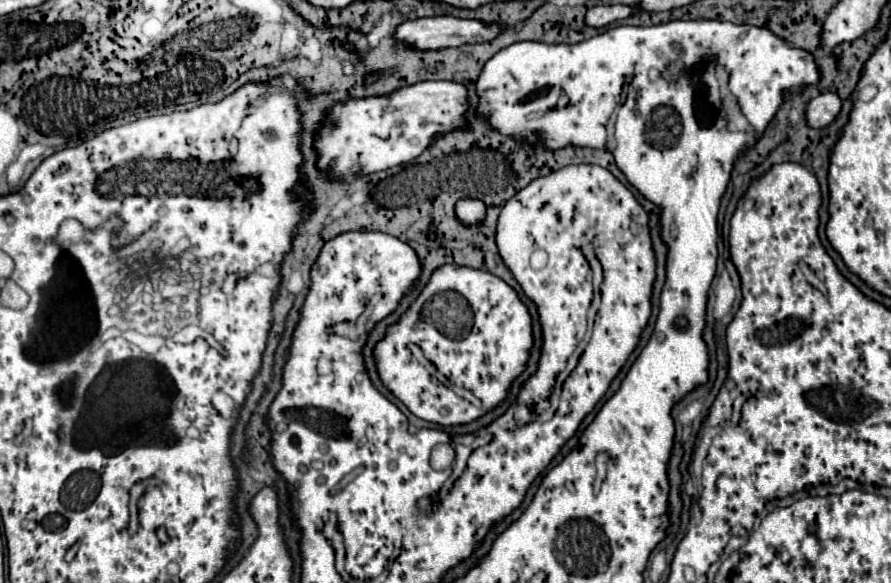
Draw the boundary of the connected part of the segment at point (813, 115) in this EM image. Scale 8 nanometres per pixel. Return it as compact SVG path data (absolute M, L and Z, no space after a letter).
M832 92L818 94L806 106L806 124L810 128L824 128L838 116L840 108L842 108L842 104L836 94L832 94Z

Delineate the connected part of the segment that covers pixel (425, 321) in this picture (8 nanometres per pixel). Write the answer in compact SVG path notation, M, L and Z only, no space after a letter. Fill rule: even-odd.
M444 264L444 268L436 268L436 272L432 272L420 296L410 304L410 308L400 316L400 320L388 326L386 336L380 342L376 342L372 356L382 384L414 416L428 422L436 422L440 426L456 426L476 420L478 416L498 406L506 398L506 388L510 386L510 382L526 368L530 346L532 346L530 314L526 306L518 300L518 294L506 282L484 270L474 270L458 264ZM408 344L416 344L422 350L422 354L430 360L430 364L440 372L440 376L432 376L414 358L414 354L408 350ZM454 388L470 390L480 400L480 406L456 394Z

